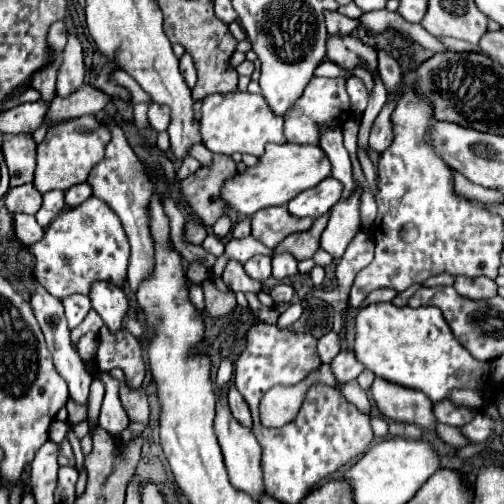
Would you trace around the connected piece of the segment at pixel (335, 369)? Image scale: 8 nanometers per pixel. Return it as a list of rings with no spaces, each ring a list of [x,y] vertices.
[[[342,350],[340,354],[334,356],[334,360],[330,362],[330,368],[332,368],[332,374],[336,378],[338,392],[342,392],[342,386],[348,384],[350,380],[354,380],[364,370],[364,366],[354,358],[354,354],[346,352],[346,350]]]

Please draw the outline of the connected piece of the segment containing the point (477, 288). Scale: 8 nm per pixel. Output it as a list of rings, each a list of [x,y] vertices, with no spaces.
[[[458,276],[454,282],[454,288],[460,296],[468,298],[468,300],[490,300],[496,296],[496,282],[490,278],[466,278],[466,276]]]

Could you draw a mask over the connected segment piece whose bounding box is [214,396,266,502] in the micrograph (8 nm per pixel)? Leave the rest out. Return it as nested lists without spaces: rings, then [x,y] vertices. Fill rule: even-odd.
[[[220,396],[218,402],[216,402],[216,436],[218,436],[218,442],[220,442],[220,448],[222,448],[222,454],[224,454],[224,464],[228,468],[228,478],[230,478],[230,484],[240,490],[240,492],[246,492],[252,500],[260,502],[260,496],[264,496],[264,484],[262,484],[262,448],[260,444],[256,442],[254,434],[240,426],[234,416],[230,414],[230,408],[228,408],[228,400],[226,396]]]

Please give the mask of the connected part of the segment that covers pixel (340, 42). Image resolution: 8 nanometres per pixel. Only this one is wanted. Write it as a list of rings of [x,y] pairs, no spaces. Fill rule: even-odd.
[[[328,36],[328,60],[336,62],[344,70],[364,68],[370,74],[376,74],[378,64],[374,60],[376,50],[354,36]]]

